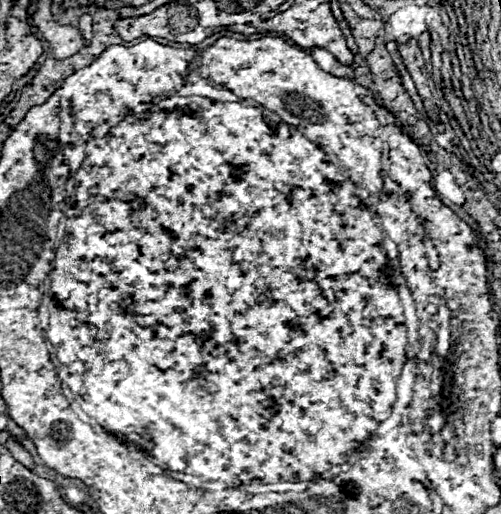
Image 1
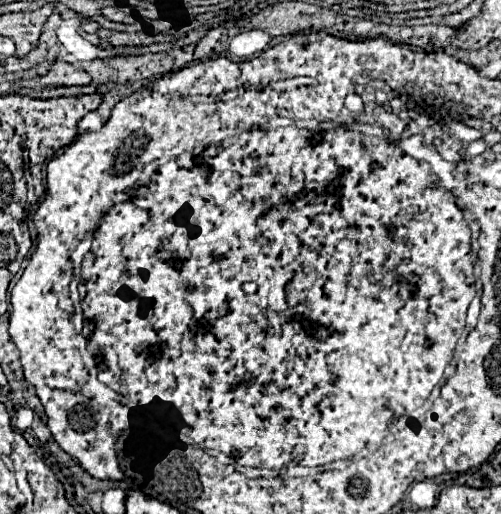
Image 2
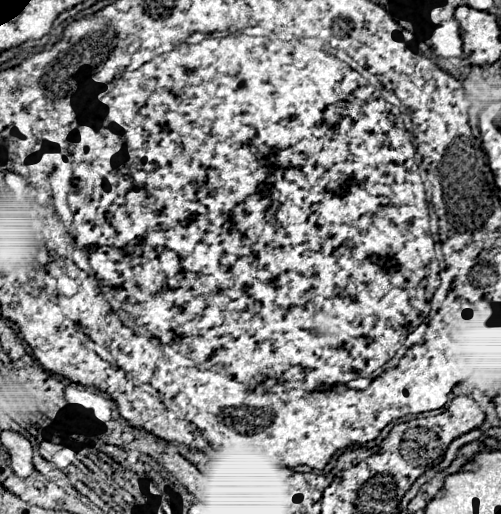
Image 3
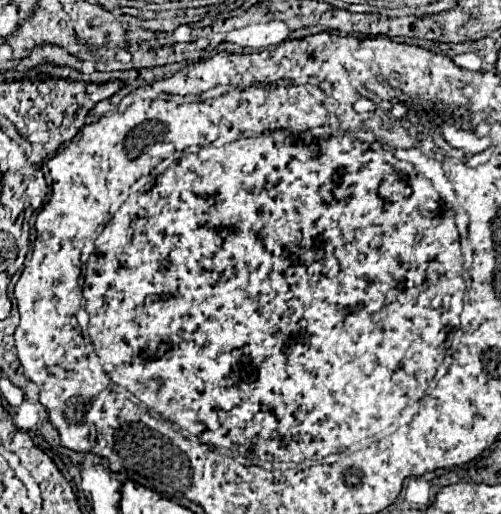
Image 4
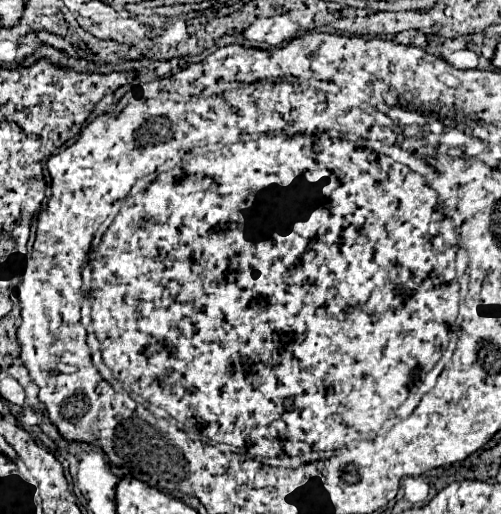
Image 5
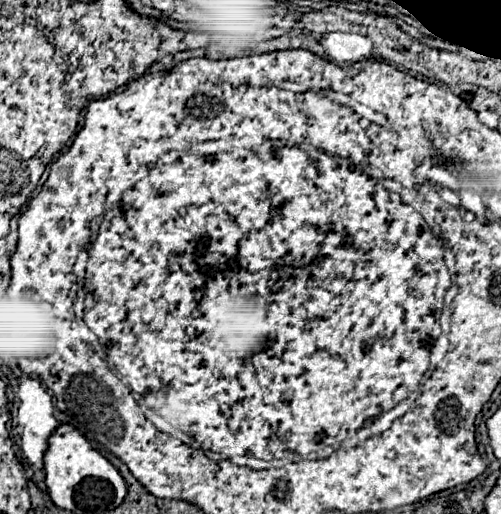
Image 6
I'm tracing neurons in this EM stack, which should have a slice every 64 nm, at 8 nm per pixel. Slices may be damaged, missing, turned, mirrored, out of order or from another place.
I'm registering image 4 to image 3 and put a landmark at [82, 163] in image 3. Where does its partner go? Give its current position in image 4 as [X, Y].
[434, 199]

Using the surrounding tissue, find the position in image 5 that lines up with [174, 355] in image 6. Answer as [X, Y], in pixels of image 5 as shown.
[206, 373]

